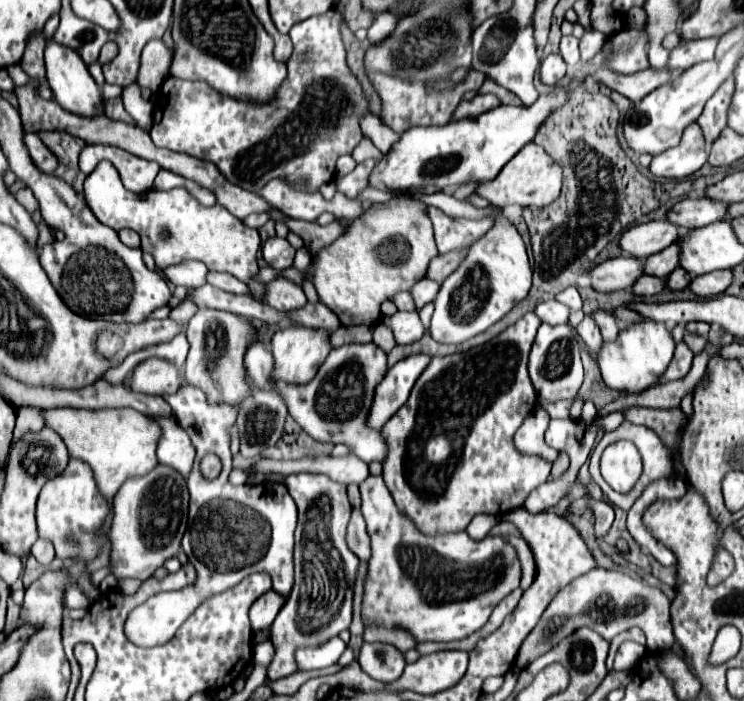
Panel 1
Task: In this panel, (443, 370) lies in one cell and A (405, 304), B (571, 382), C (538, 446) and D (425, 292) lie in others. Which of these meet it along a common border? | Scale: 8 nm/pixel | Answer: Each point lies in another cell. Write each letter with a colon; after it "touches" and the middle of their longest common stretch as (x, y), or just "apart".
A: apart
B: touches (527, 364)
C: touches (520, 450)
D: apart

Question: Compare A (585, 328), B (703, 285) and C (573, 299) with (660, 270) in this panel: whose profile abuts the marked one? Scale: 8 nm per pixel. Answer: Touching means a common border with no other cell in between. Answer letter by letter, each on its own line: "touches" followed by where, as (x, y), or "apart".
A: apart
B: apart
C: apart

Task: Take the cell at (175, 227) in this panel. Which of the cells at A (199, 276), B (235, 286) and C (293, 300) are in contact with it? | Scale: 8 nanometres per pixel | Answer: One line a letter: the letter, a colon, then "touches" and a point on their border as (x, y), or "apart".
A: touches (171, 265)
B: touches (233, 276)
C: touches (264, 291)

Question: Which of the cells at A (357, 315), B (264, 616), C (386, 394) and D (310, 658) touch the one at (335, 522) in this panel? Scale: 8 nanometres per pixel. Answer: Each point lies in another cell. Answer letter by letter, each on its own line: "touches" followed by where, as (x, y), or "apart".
A: apart
B: touches (278, 612)
C: apart
D: touches (310, 647)

